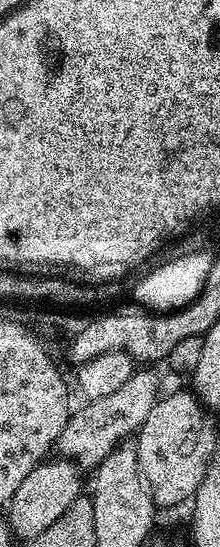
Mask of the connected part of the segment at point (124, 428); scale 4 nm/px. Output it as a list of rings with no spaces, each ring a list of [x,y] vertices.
[[[141,367],[133,371],[130,382],[125,382],[116,393],[85,403],[85,408],[77,407],[55,442],[55,451],[61,457],[70,458],[81,469],[91,470],[110,454],[110,450],[139,432],[142,422],[146,422],[146,414],[150,414],[162,392],[160,380],[152,371],[151,367]]]

